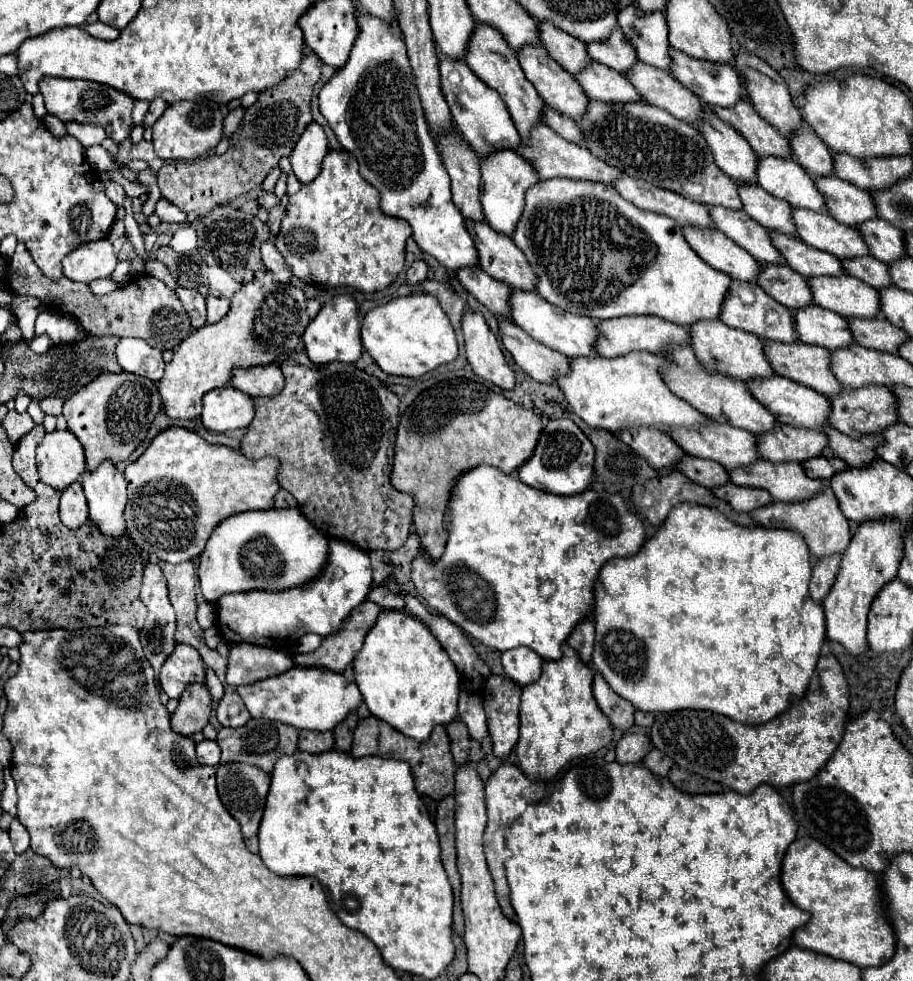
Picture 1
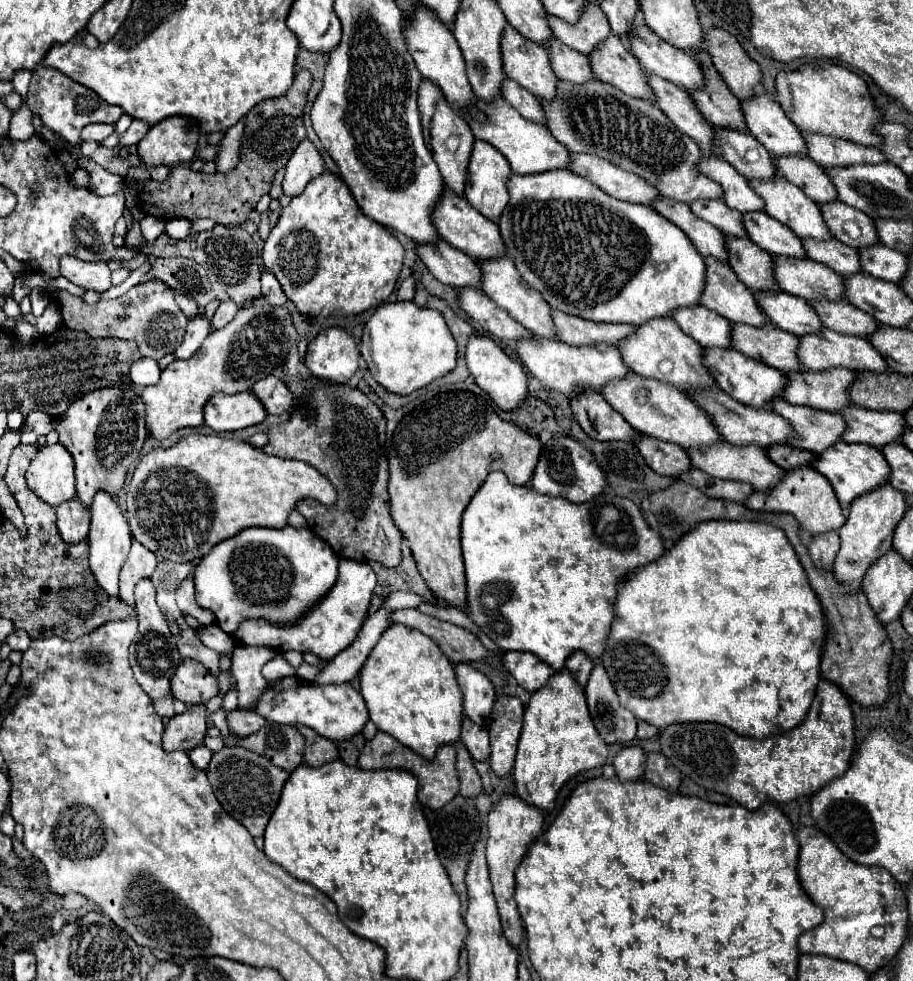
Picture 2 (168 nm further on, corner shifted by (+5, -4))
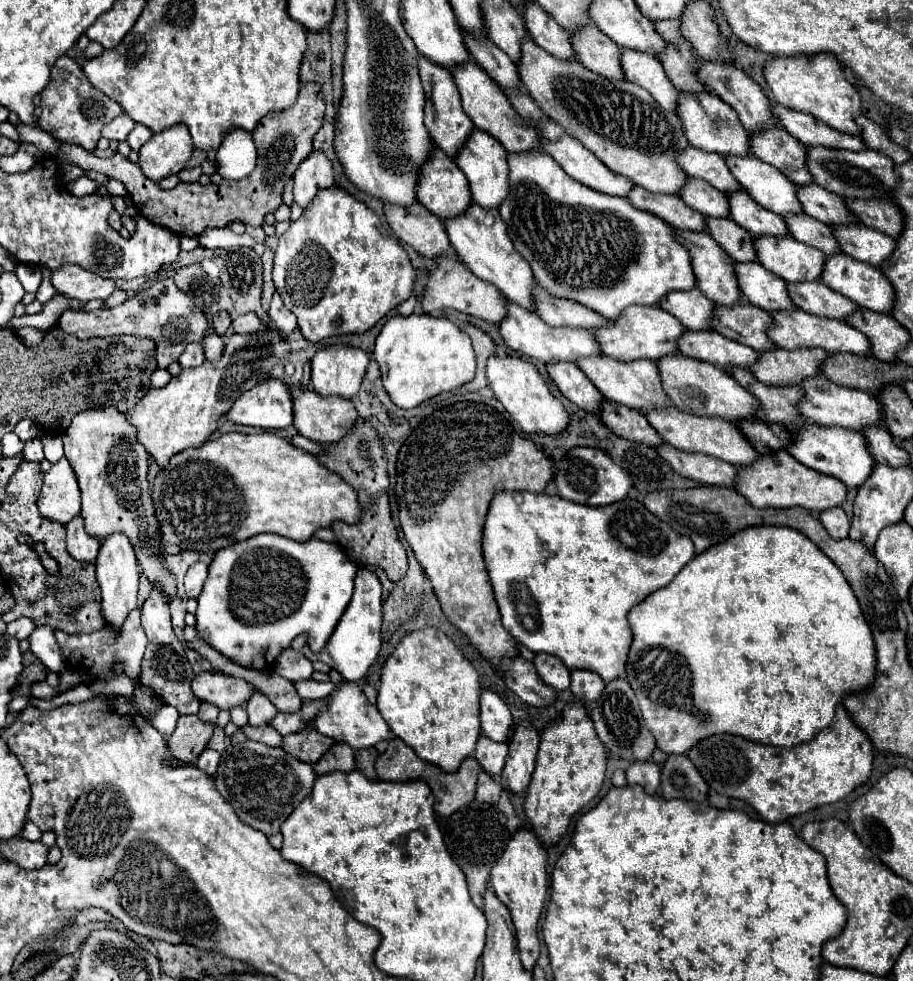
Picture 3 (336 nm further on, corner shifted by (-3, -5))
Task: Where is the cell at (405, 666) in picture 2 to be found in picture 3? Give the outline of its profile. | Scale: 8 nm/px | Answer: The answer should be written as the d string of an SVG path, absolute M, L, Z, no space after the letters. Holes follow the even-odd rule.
M420 629L402 637L394 653L388 657L378 689L378 711L390 725L392 733L406 745L414 747L420 759L438 765L446 773L458 771L460 763L476 749L476 741L482 735L480 729L480 677L474 665L462 655L456 643L440 629Z

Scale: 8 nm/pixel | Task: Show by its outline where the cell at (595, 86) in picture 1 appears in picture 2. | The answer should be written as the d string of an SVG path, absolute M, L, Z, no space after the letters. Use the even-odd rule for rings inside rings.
M554 40L554 46L550 46L548 54L550 54L552 70L560 80L578 84L578 86L590 80L596 80L588 58L584 54L578 54L576 50L570 50L566 44L560 44L558 40Z

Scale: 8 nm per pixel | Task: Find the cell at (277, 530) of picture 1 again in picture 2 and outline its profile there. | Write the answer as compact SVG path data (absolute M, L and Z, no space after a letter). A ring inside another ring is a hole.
M252 526L240 530L232 538L218 542L218 546L214 546L214 550L210 550L210 554L200 560L194 572L196 602L202 608L212 610L218 626L228 634L238 628L238 622L242 622L242 618L266 618L274 624L290 624L296 622L312 606L312 602L318 602L328 592L328 588L332 588L336 576L338 556L312 530L292 526L284 526L282 530L270 530Z

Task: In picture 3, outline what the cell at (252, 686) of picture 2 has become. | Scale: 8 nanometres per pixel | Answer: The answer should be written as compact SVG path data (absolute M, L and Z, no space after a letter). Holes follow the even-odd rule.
M256 691L256 695L252 695L252 699L246 703L246 711L248 711L250 725L254 727L264 727L278 715L278 709L274 707L274 703L260 691Z

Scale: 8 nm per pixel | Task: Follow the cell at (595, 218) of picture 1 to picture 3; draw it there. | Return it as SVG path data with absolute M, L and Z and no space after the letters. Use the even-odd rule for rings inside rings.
M540 151L508 155L508 167L510 191L500 207L500 215L516 251L530 263L536 281L552 295L578 301L612 321L628 305L658 305L670 291L696 287L686 247L674 241L672 227L656 215L634 209L626 197L604 195L574 181L550 155Z

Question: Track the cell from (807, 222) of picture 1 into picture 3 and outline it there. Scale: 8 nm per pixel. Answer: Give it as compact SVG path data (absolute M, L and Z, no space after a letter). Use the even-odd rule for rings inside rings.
M726 155L724 161L736 181L764 209L778 215L802 211L802 207L798 207L798 199L794 199L794 185L776 167L766 165L760 159L740 155Z

